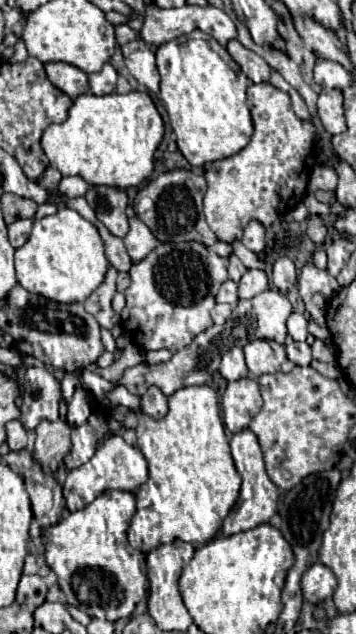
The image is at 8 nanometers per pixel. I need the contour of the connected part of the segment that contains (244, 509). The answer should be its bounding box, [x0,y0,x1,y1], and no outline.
[222,428,278,536]

